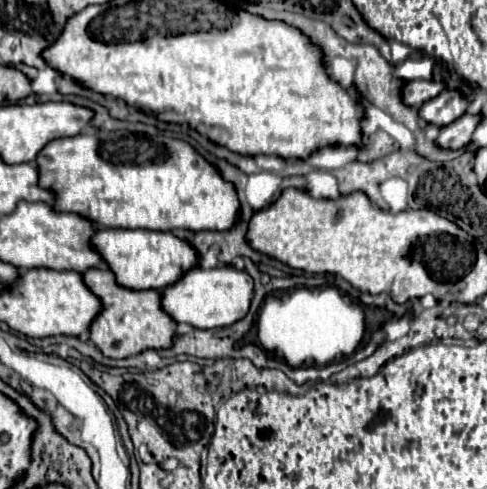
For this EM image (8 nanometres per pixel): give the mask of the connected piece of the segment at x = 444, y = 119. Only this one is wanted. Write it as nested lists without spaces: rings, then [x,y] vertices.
[[[445,89],[435,99],[421,105],[421,119],[435,123],[435,125],[449,125],[457,117],[461,117],[469,107],[469,101],[465,101],[465,95],[459,89]]]

